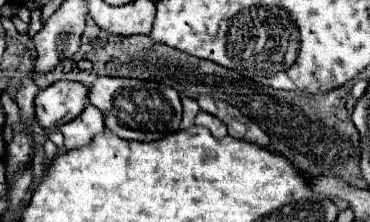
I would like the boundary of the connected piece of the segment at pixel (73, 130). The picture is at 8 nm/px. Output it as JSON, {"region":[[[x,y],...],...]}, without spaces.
{"region":[[[87,105],[85,111],[77,119],[61,125],[59,131],[65,137],[65,147],[71,151],[71,149],[89,145],[97,133],[103,133],[105,121],[103,121],[101,111],[97,111],[97,107]]]}

